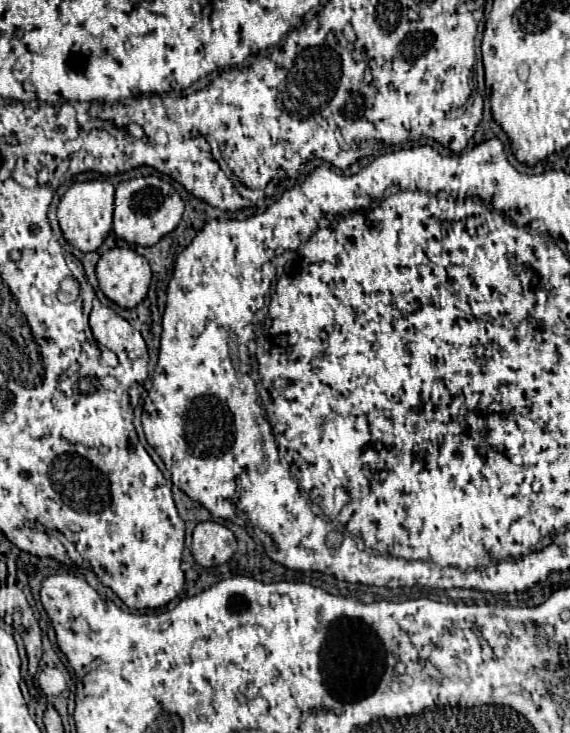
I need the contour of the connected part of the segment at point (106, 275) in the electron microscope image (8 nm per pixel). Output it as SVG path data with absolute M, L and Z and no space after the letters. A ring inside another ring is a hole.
M114 247L100 257L96 277L110 301L118 307L134 309L148 295L152 271L148 261L134 249Z

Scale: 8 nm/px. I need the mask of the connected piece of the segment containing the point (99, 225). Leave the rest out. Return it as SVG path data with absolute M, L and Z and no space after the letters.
M86 181L74 183L58 205L58 221L64 239L78 251L90 253L96 251L112 229L112 211L114 211L114 187L108 181Z

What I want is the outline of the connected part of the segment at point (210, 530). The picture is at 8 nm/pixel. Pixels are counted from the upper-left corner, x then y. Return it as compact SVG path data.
M202 521L196 525L192 535L192 555L196 563L202 567L216 567L226 563L234 551L236 537L228 527L216 521Z

